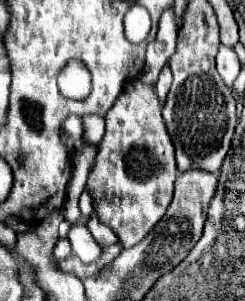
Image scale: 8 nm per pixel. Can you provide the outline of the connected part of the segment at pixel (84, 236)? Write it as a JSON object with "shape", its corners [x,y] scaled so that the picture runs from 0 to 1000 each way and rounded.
{"shape":[[[302,744],[278,771],[278,791],[294,804],[294,837],[335,864],[400,864],[416,844],[416,824],[400,817],[400,804],[384,797],[384,784],[367,777],[367,764],[343,744]]]}

